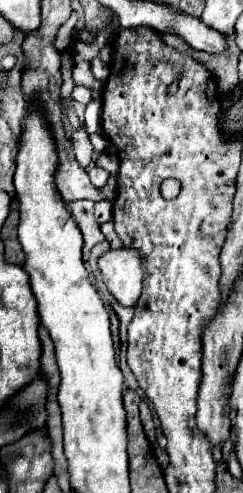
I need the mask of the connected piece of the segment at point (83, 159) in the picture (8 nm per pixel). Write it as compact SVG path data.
M84 125L72 133L72 147L74 147L74 153L76 153L76 159L78 165L82 169L86 169L90 165L90 157L92 157L92 143L90 143L90 135L86 133Z

